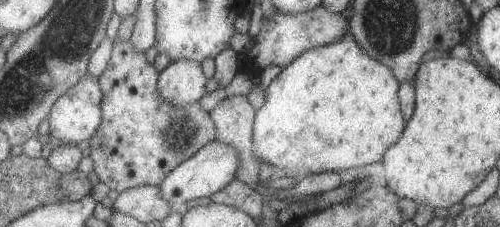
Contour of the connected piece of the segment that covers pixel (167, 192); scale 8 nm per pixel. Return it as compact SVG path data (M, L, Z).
M217 139L210 142L204 149L201 149L195 157L191 157L184 162L179 168L176 168L167 180L161 184L164 195L169 202L181 204L189 202L202 196L213 196L219 190L227 188L233 184L240 173L242 167L242 158L240 152L233 146Z

